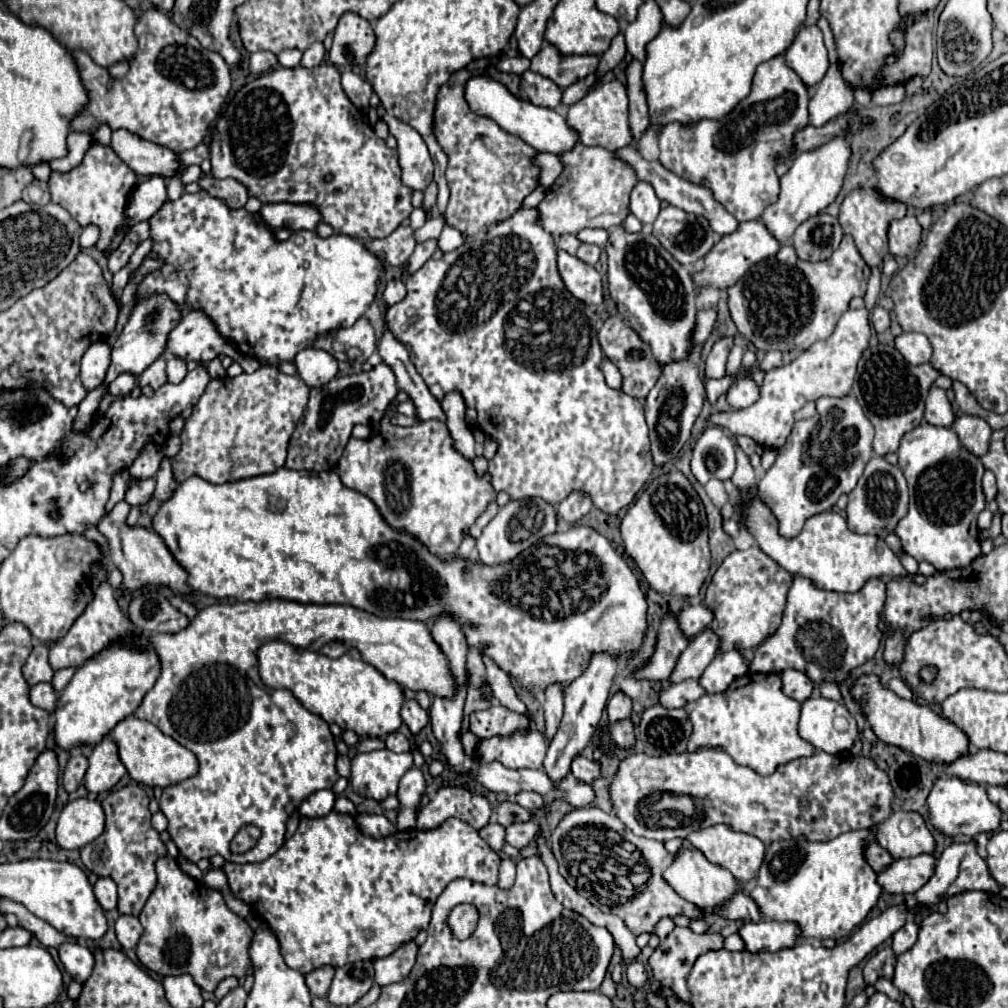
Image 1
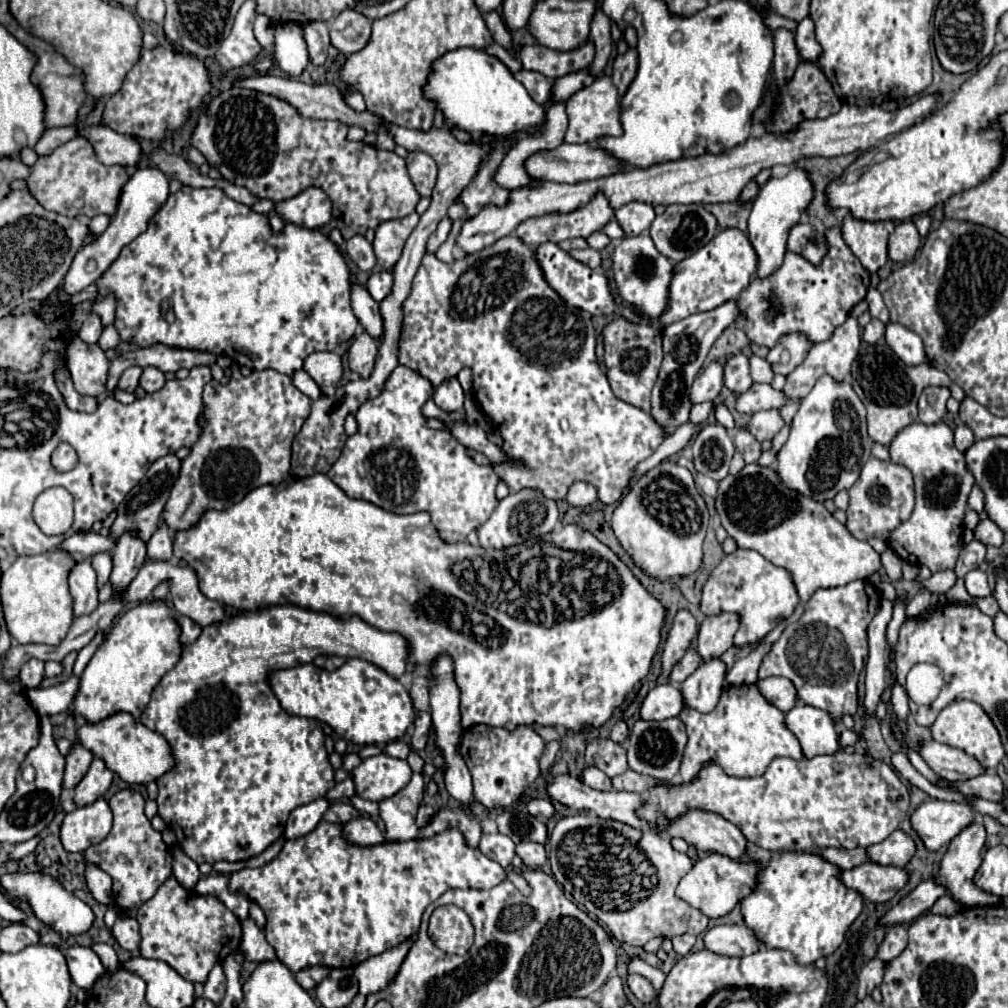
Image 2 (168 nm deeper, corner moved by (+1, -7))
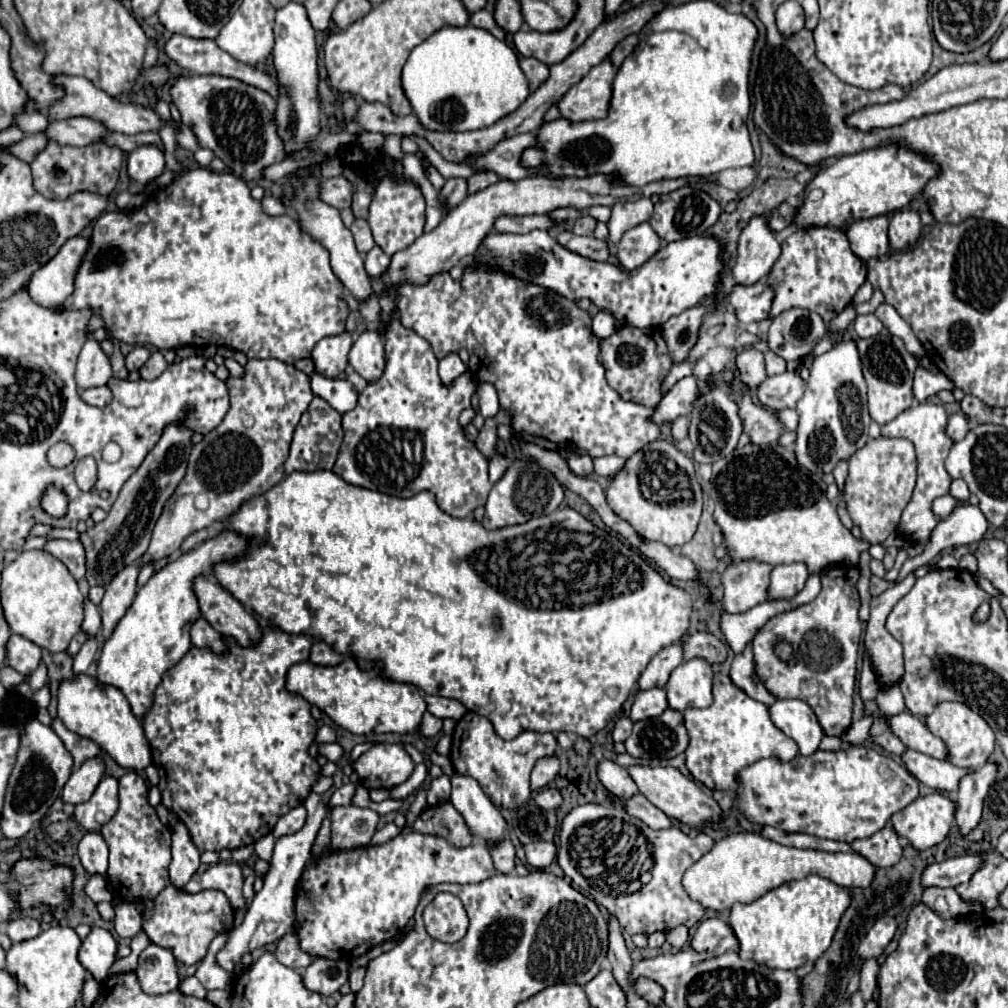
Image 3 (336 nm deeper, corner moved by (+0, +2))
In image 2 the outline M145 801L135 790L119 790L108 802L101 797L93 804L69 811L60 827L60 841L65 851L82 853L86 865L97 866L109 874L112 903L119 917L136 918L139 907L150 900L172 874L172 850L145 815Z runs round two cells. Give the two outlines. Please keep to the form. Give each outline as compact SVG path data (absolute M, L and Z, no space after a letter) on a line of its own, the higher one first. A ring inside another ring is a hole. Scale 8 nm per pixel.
M132 789L119 790L113 794L108 801L113 813L109 835L99 844L91 845L82 852L86 865L101 868L112 879L112 903L117 908L119 917L136 918L139 907L150 900L172 874L172 850L162 840L161 833L153 829L145 815L145 801L139 792Z
M103 797L93 804L74 808L64 818L60 841L63 849L70 853L82 853L89 846L99 844L109 835L113 825L113 813Z

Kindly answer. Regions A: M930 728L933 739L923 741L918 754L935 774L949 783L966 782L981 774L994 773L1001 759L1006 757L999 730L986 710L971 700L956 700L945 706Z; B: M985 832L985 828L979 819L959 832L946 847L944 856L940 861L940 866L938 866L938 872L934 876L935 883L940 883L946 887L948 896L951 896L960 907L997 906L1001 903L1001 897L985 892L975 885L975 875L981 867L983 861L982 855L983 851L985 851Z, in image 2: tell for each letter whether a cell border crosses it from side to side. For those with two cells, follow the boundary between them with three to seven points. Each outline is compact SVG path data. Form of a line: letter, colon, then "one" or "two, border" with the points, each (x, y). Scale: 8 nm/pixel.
A: two, border (932, 740), (958, 747), (973, 756), (988, 772)
B: one

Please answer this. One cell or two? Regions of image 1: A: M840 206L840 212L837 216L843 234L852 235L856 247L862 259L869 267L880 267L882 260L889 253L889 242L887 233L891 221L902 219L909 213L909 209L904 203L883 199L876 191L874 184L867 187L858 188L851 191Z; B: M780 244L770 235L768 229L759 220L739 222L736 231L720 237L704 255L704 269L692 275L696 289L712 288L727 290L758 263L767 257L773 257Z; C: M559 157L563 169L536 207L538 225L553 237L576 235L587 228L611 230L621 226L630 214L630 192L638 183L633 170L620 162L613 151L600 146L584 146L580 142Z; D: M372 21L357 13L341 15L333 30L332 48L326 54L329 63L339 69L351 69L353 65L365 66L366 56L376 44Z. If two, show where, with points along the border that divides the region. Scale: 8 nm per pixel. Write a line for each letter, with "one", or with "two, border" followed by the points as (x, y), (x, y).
A: one
B: one
C: one
D: one

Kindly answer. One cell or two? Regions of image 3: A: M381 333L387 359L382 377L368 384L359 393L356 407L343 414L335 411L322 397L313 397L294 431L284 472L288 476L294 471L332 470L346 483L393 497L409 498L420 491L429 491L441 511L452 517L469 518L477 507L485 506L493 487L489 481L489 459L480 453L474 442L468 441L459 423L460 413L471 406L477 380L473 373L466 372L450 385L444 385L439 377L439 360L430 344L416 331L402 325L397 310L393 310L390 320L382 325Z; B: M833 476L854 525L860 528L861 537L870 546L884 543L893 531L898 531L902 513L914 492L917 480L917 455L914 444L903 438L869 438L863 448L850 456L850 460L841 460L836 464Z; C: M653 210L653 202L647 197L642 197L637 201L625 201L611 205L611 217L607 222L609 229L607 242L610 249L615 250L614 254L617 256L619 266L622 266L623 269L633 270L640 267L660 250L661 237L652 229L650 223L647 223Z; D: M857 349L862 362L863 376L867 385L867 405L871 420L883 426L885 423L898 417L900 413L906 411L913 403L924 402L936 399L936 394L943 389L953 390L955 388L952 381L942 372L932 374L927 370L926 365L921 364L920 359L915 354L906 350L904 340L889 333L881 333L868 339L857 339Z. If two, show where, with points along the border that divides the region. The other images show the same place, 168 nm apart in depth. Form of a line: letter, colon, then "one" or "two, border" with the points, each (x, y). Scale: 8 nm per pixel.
A: two, border (341, 414), (340, 423), (343, 436), (332, 469)
B: two, border (847, 460), (847, 472), (840, 491)
C: two, border (646, 222), (640, 222), (632, 226), (619, 239), (615, 249)
D: two, border (920, 363), (914, 370), (912, 377), (912, 393), (915, 400)

